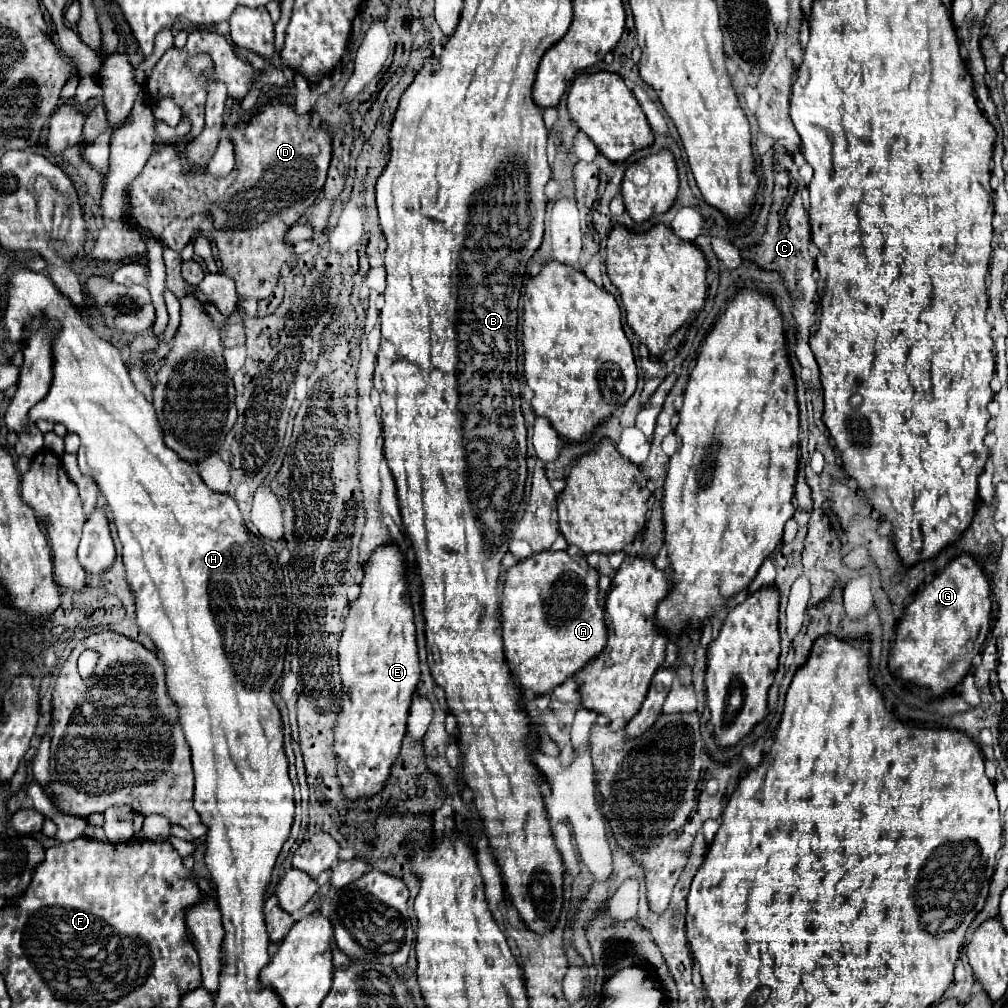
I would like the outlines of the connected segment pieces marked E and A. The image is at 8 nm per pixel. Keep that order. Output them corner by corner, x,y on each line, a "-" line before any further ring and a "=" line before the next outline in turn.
395,541
379,545
363,567
363,583
359,597
349,605
345,631
339,639
339,673
343,679
343,711
335,723
335,755
339,757
337,775
347,799
375,795
389,777
389,769
399,755
403,735
407,731
407,715
411,695
419,683
417,637
413,623
413,609
409,597
407,569
403,551
=
539,551
527,559
521,559
505,573
505,589
499,605
501,611
501,637
503,651
511,675
523,689
531,689
535,695
549,693
553,685
561,685
567,677
575,675
593,655
599,655
605,647
605,615
599,607
599,573
591,567
583,555
569,555
567,551

